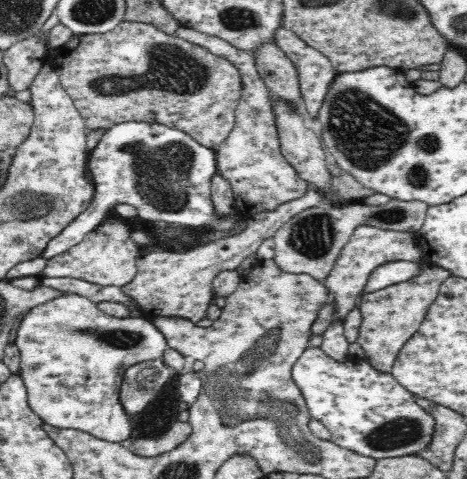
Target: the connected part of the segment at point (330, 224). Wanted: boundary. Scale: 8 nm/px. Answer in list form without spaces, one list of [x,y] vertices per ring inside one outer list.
[[[390,199],[386,204],[380,206],[370,206],[357,201],[340,205],[328,202],[317,207],[307,208],[296,213],[274,233],[274,262],[282,272],[308,274],[323,282],[325,278],[328,278],[340,251],[358,225],[370,225],[417,235],[423,225],[428,207],[428,203],[420,200]]]

